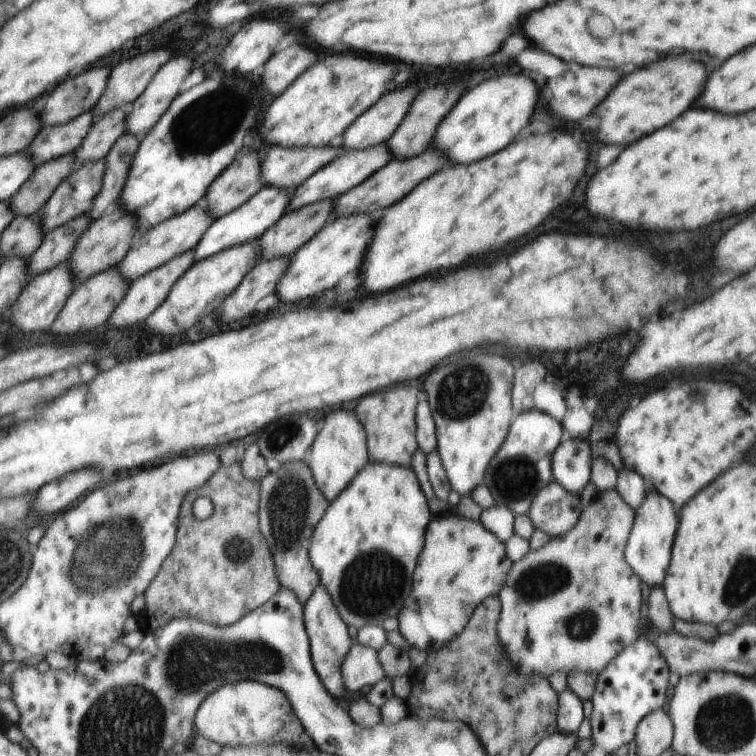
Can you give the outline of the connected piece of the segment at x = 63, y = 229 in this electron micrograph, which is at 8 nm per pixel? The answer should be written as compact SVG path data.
M84 213L70 222L53 228L43 238L38 250L35 250L27 260L29 276L46 272L57 264L68 261L76 248L79 238L91 224L91 214Z

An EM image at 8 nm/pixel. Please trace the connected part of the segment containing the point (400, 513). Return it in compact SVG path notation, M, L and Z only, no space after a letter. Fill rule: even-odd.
M369 460L349 485L329 502L315 526L309 557L319 574L320 583L330 593L341 619L348 626L357 629L366 625L382 626L387 618L397 616L410 594L412 572L422 552L426 529L432 517L434 514L412 468L378 461Z

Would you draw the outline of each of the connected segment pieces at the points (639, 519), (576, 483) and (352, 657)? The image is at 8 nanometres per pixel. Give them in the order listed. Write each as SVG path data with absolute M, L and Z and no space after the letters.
M647 490L642 504L635 510L635 519L627 545L625 559L642 581L652 588L661 586L671 559L678 519L673 502L656 490Z
M564 437L552 457L553 480L566 490L578 493L591 480L592 450L588 439Z
M353 643L341 666L343 685L348 696L359 693L363 686L374 686L378 681L388 679L375 648Z

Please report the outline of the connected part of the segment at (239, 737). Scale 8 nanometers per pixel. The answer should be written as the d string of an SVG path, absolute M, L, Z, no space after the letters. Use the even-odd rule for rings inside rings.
M241 680L223 684L208 695L195 714L195 732L228 746L295 741L304 732L286 695L267 684Z

